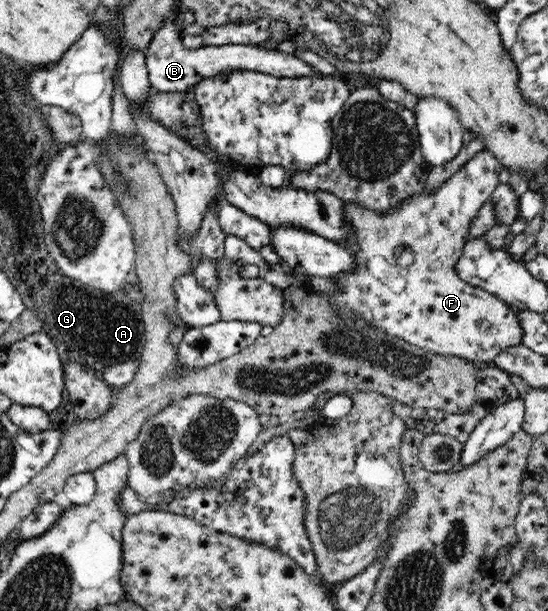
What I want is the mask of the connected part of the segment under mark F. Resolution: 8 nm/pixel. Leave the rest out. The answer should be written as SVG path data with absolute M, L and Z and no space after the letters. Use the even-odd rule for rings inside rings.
M483 150L477 152L469 161L466 161L466 163L461 166L461 169L453 173L449 179L445 179L445 183L441 183L441 185L437 187L437 191L433 191L433 193L424 193L423 189L421 193L417 193L417 195L413 195L413 197L407 197L401 205L397 205L397 207L385 211L385 214L381 214L380 211L369 211L364 207L359 207L356 203L344 203L343 210L345 210L346 220L348 221L348 225L350 225L350 229L352 229L352 233L354 233L354 237L349 238L345 246L347 246L347 250L352 253L354 259L356 259L355 264L357 264L357 269L353 269L353 271L349 271L349 273L343 273L344 275L333 277L336 279L336 282L342 284L342 292L336 297L329 296L328 300L333 304L336 315L339 315L339 320L350 318L351 316L361 316L361 318L365 318L365 322L369 322L371 326L377 326L382 332L401 338L407 343L421 347L430 353L443 355L445 357L457 357L479 365L491 364L491 362L497 358L497 355L501 354L501 351L504 351L507 347L521 344L523 328L521 328L521 324L519 323L519 316L515 314L515 309L507 305L504 301L501 301L497 296L493 296L483 289L465 283L464 280L461 280L461 277L457 276L455 268L468 242L469 227L473 219L477 217L477 212L483 207L483 204L490 199L495 188L499 185L499 173L501 173L501 170L502 165L499 163L499 160L490 151ZM405 251L411 251L411 253L409 253L409 255L411 255L411 263L401 265L399 257L401 257Z

